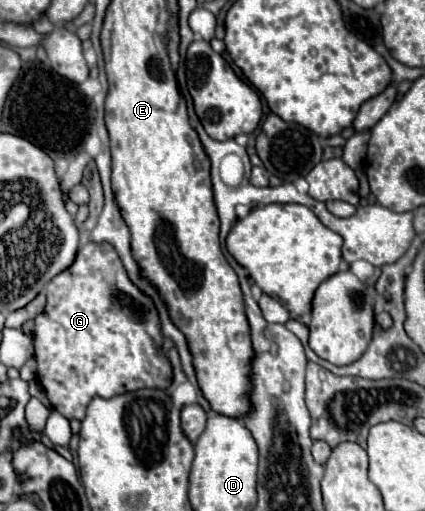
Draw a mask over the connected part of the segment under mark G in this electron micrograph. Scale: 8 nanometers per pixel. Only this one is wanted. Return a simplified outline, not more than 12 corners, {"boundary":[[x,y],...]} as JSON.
{"boundary":[[109,243],[53,277],[37,381],[67,419],[167,389],[161,319]]}

